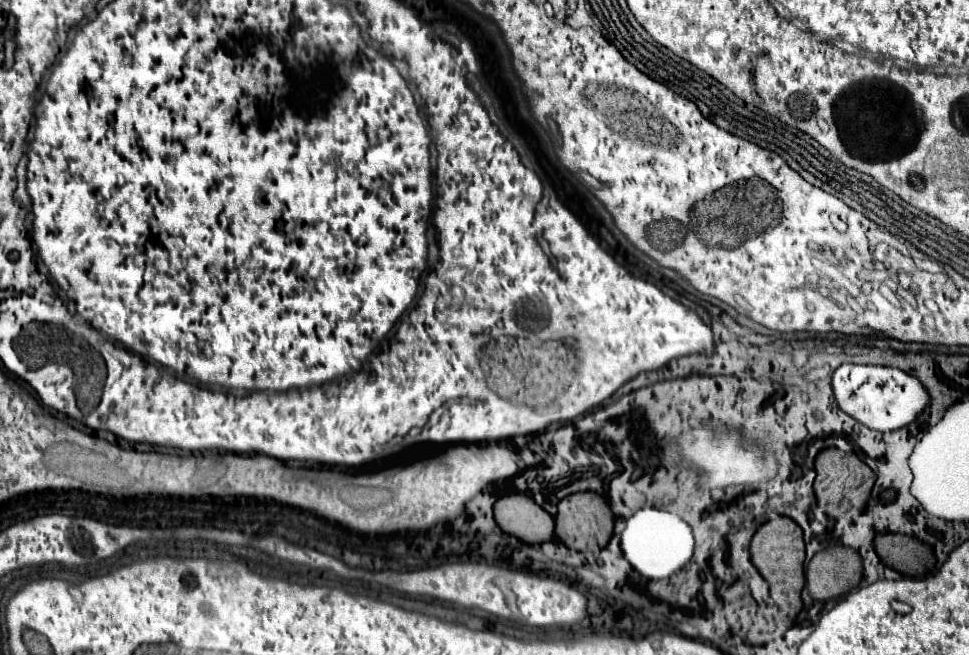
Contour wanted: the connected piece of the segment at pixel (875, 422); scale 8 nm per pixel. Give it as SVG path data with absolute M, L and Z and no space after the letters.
M841 364L835 370L835 400L839 404L851 404L839 408L861 424L879 432L887 432L911 424L929 402L929 396L915 376L909 376L899 368L873 364Z

